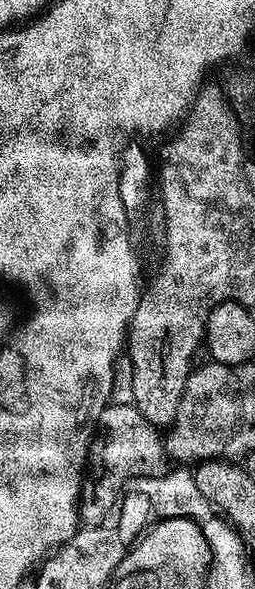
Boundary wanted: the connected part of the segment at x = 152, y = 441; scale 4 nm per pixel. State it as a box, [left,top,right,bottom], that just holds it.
[80,403,170,527]

